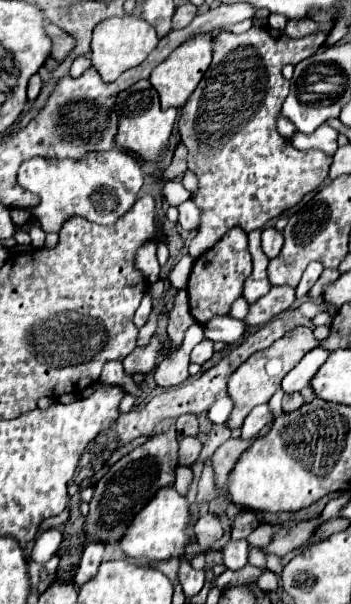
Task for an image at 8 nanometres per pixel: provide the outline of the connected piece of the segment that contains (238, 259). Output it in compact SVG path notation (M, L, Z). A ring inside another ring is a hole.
M239 227L231 229L213 249L201 255L191 271L187 293L189 293L189 307L191 315L197 323L207 323L217 315L229 315L231 305L243 293L243 283L251 275L251 255L247 247L247 233Z

